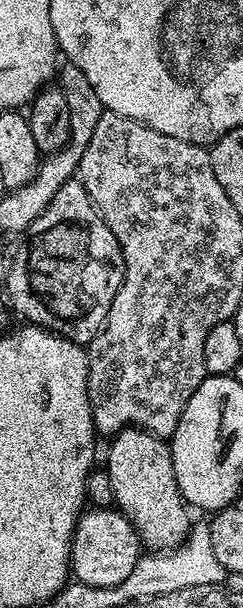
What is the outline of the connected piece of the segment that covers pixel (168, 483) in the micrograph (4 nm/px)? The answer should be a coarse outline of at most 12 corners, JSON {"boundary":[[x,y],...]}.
{"boundary":[[111,437],[115,507],[148,550],[190,531],[167,439]]}

